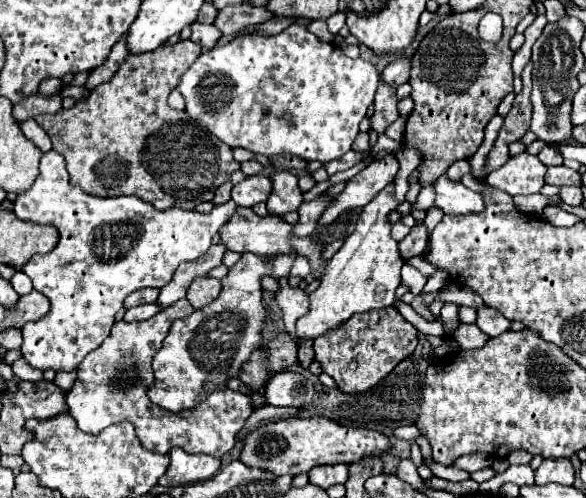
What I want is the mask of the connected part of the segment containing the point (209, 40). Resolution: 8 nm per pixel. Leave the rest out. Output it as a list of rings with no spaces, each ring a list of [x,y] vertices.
[[[199,22],[191,24],[191,40],[197,42],[202,48],[212,49],[219,36],[222,36],[222,34],[213,24],[207,25]]]

